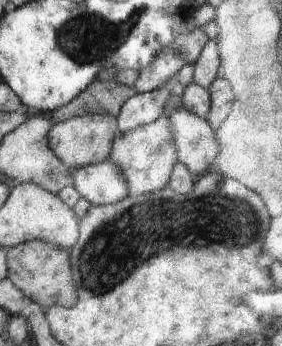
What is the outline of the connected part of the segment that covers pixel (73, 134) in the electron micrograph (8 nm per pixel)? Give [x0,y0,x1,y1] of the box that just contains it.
[48,113,117,168]

